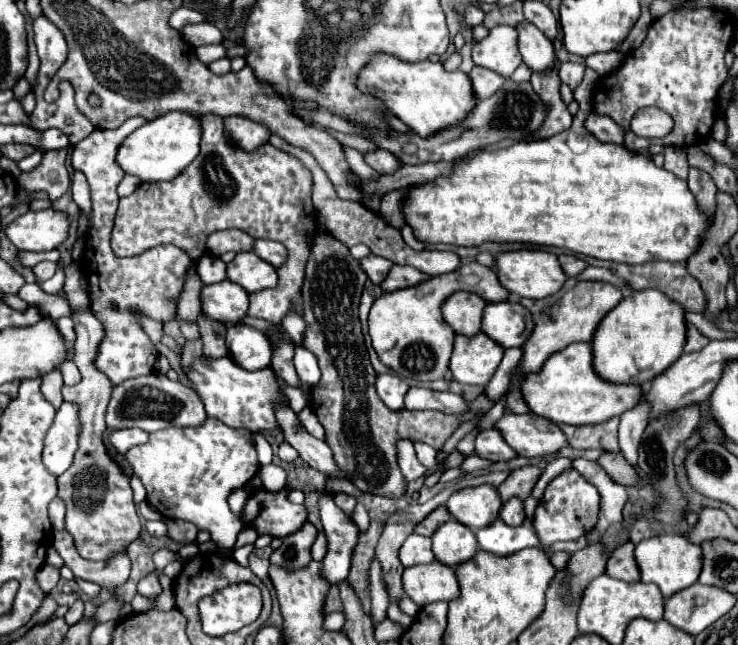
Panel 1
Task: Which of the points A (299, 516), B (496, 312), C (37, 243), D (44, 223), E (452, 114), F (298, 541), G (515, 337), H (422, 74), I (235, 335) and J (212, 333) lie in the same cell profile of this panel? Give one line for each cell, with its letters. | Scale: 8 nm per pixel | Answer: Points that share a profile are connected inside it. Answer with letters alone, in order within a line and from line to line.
A
B G
C D
E H
F
I
J

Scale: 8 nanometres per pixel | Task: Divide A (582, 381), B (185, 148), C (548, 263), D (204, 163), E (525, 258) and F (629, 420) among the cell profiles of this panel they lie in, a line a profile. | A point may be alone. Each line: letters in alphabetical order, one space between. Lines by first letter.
A
B
C E
D
F

